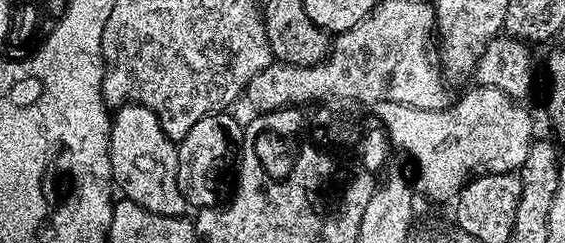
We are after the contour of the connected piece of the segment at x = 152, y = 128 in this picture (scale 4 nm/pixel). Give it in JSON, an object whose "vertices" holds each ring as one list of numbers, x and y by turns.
{"vertices":[[126,104,112,115,107,161,113,169,116,189,124,197,159,216,175,218,186,213,187,203,179,192,177,143,165,135,155,112,145,106]]}

